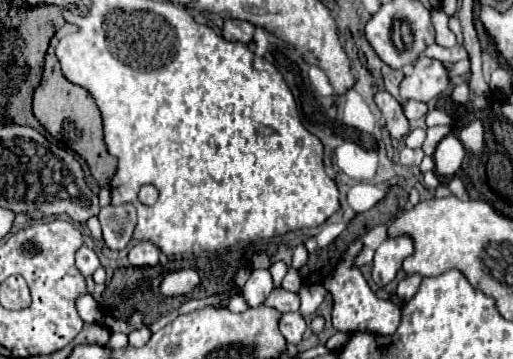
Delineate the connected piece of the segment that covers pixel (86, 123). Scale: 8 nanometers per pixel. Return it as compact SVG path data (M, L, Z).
M64 25L62 29L56 31L56 35L50 41L48 53L46 53L46 65L44 65L44 75L42 81L38 85L38 89L34 91L34 115L40 121L40 125L52 135L56 137L60 143L64 143L66 147L70 147L72 151L76 151L90 167L92 177L102 185L108 187L110 179L116 173L116 159L106 151L104 139L102 139L102 119L100 119L100 111L92 99L92 95L78 87L72 85L60 71L58 67L58 59L54 55L54 47L56 43L62 39L62 35L72 33L72 25Z

